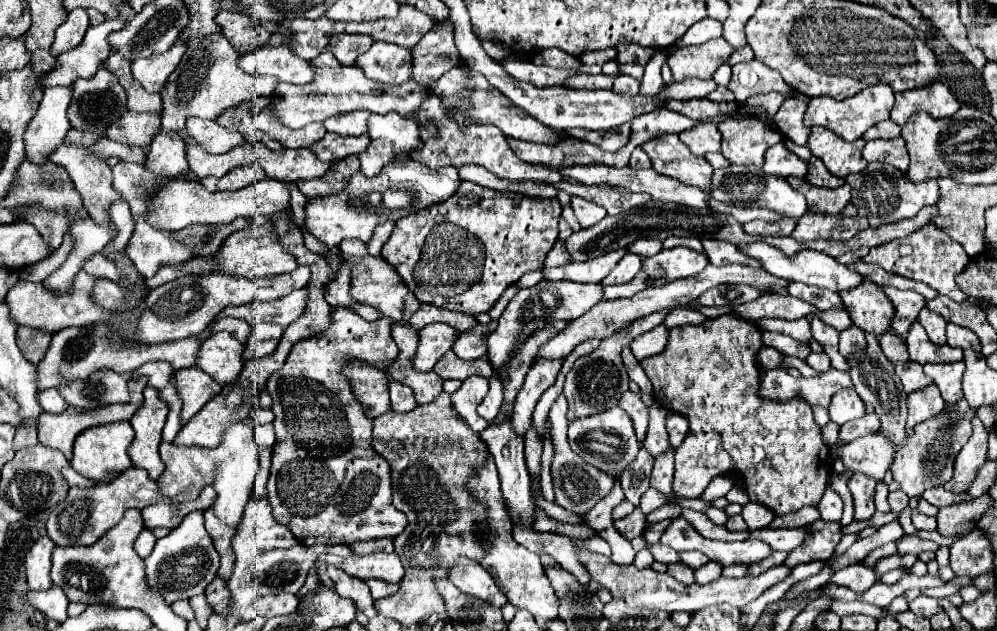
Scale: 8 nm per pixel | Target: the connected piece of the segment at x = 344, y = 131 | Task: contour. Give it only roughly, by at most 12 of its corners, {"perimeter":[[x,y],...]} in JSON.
{"perimeter":[[365,111],[341,113],[325,121],[339,135],[367,133]]}

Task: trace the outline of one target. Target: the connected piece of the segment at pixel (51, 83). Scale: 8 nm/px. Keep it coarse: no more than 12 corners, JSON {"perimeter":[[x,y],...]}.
{"perimeter":[[123,1],[117,19],[89,27],[81,45],[59,55],[41,87],[71,87],[91,79],[111,53],[107,35],[127,23]]}

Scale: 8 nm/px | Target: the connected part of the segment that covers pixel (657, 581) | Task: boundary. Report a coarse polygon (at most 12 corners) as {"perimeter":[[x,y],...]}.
{"perimeter":[[575,549],[591,579],[631,607],[737,609],[791,575],[787,565],[759,577],[681,585],[651,567],[615,565]]}

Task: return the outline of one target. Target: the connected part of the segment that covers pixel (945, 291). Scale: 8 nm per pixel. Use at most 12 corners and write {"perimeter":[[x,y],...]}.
{"perimeter":[[933,223],[873,247],[863,261],[961,303],[971,257]]}

